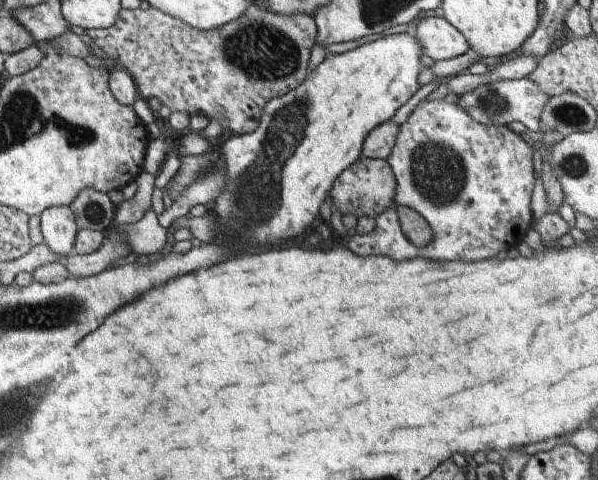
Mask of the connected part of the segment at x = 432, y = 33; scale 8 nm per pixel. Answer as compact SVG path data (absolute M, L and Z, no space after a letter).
M444 16L424 17L421 21L413 24L412 33L419 41L424 50L424 55L428 55L430 59L447 60L466 53L470 49L470 45L464 37L463 32L459 28L454 27Z

